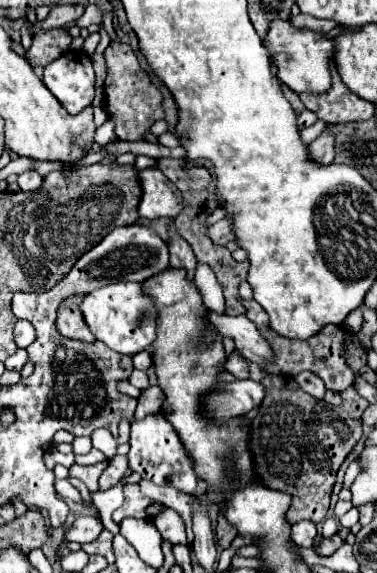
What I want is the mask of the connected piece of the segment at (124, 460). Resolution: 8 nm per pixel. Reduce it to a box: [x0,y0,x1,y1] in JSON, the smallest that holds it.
[100,455,128,491]

